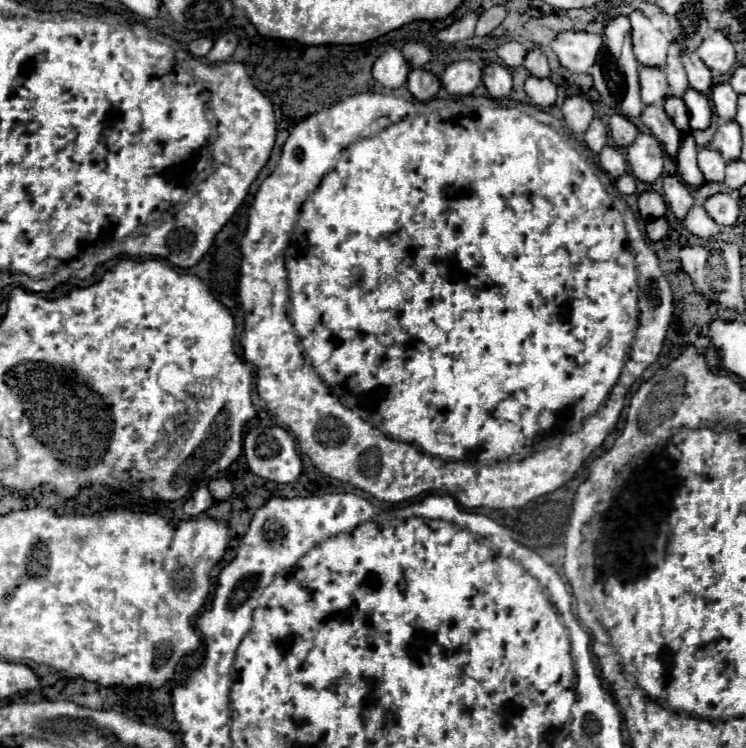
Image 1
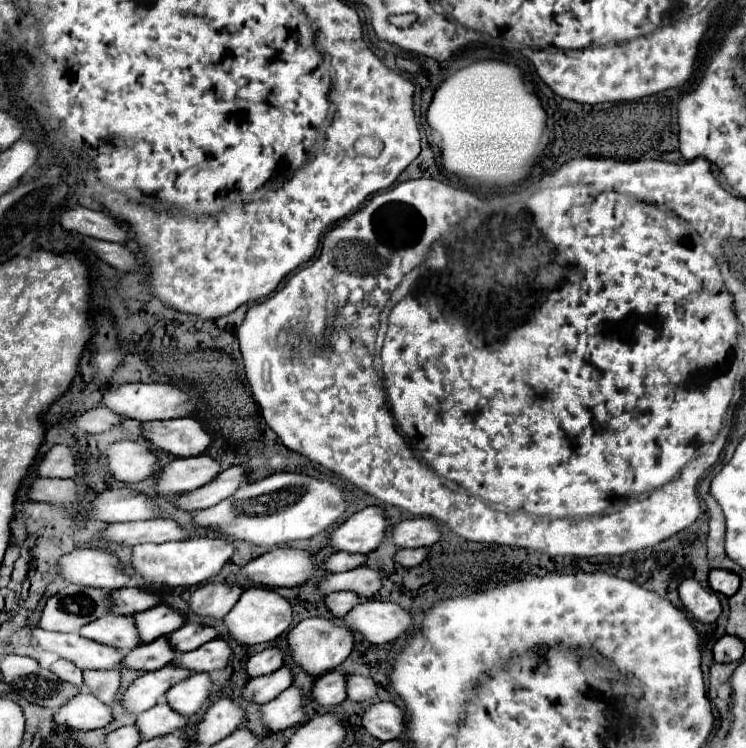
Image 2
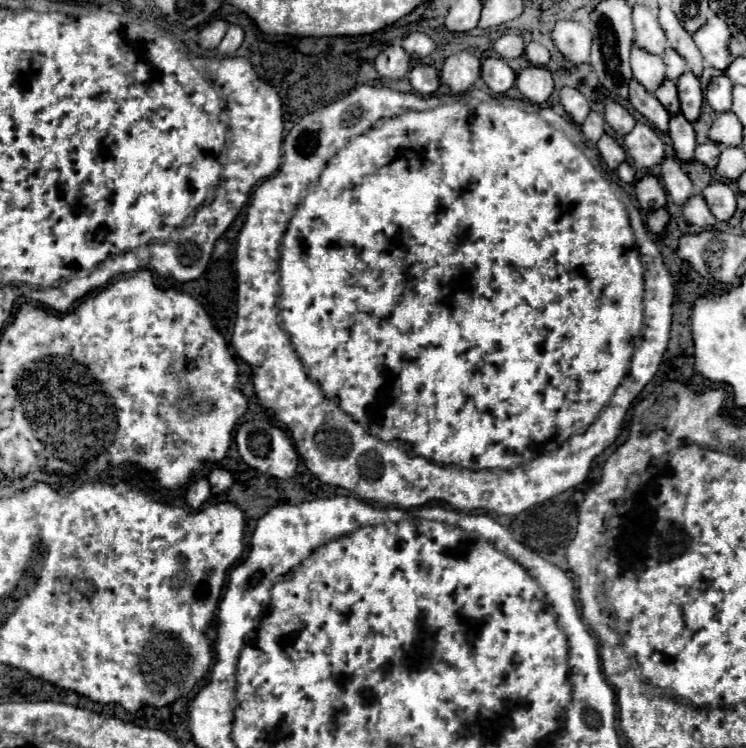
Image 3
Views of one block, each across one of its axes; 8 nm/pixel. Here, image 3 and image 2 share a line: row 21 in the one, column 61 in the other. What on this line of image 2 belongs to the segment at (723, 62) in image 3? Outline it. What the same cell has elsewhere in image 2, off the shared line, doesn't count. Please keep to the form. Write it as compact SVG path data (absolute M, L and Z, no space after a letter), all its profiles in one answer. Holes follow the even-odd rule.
M78 694L56 710L54 720L76 730L96 730L108 726L114 720L114 714L108 704L102 704L92 694Z

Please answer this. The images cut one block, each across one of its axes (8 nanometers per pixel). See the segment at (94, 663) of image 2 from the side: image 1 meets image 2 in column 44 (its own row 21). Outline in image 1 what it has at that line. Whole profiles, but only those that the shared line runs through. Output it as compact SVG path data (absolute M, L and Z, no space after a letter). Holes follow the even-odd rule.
M634 10L630 14L630 26L632 26L632 48L636 60L644 66L664 68L670 38L666 38L664 32L654 28L648 16L642 14L640 10Z

